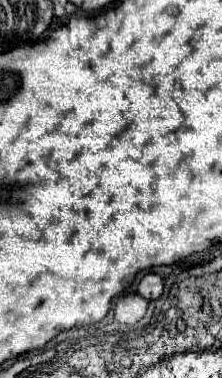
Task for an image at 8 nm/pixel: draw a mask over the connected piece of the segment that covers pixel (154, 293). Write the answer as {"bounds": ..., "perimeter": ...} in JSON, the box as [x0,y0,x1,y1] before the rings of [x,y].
{"bounds":[138,273,164,301],"perimeter":[[[146,273],[138,285],[138,293],[148,301],[158,299],[162,295],[162,291],[164,291],[164,281],[156,273]]]}

